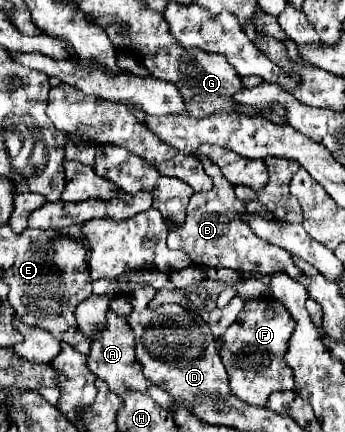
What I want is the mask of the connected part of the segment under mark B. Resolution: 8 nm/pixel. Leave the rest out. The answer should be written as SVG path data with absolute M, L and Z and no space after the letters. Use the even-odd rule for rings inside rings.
M202 159L206 175L214 181L214 187L206 193L194 193L188 209L186 209L186 223L182 229L172 229L168 233L168 247L170 249L184 249L190 259L198 265L206 267L228 267L234 271L258 271L264 275L270 275L270 271L286 271L288 275L294 275L296 279L302 275L296 263L292 261L292 255L276 247L272 243L266 243L250 227L246 227L246 221L242 219L244 203L236 199L234 185L222 175L220 167L214 165L210 159Z

